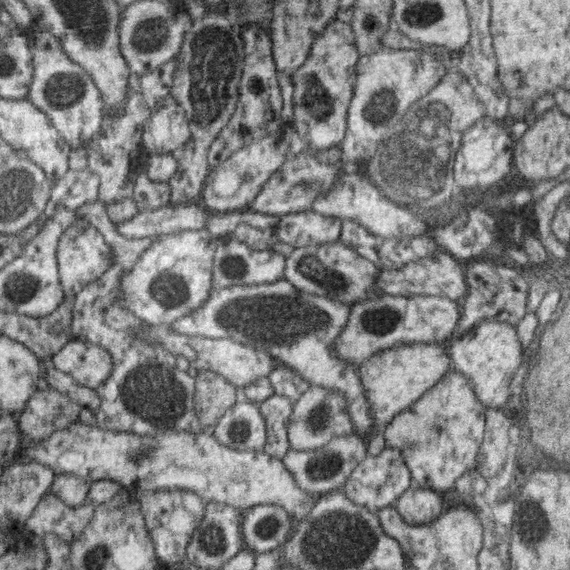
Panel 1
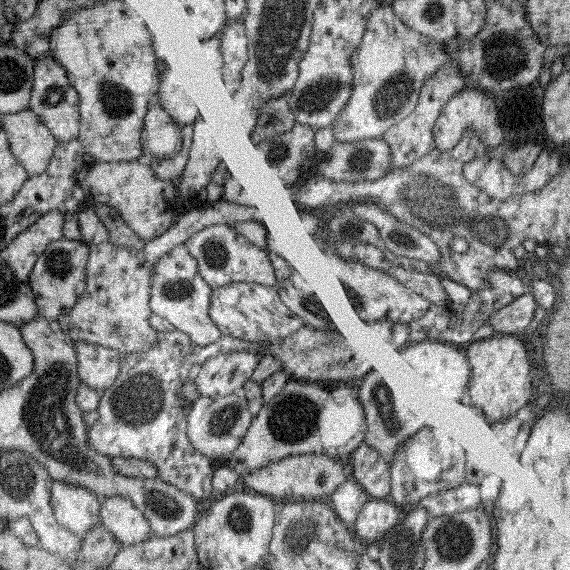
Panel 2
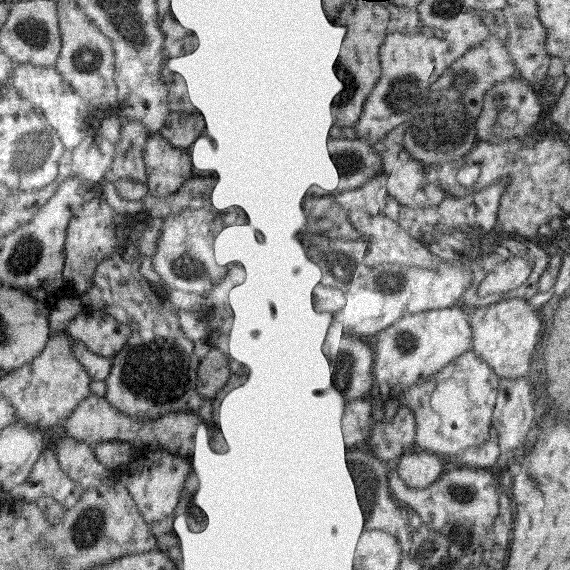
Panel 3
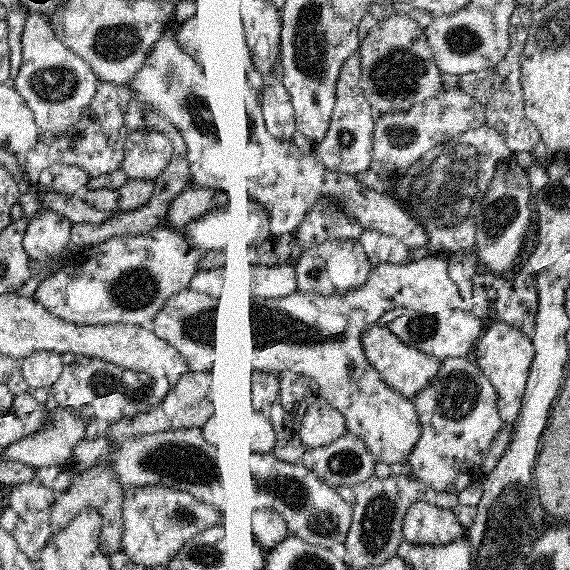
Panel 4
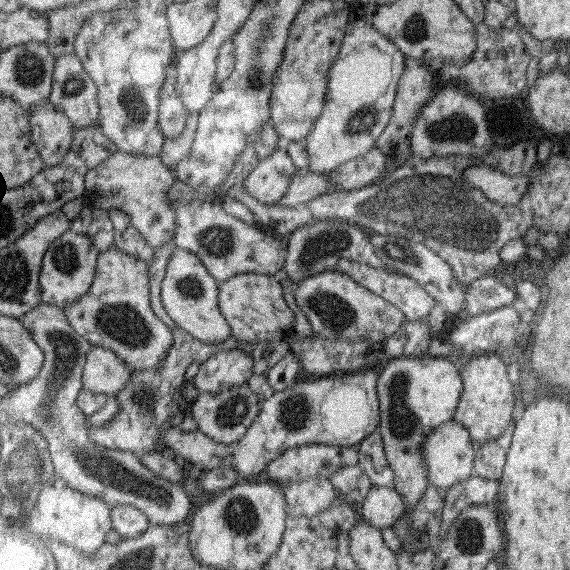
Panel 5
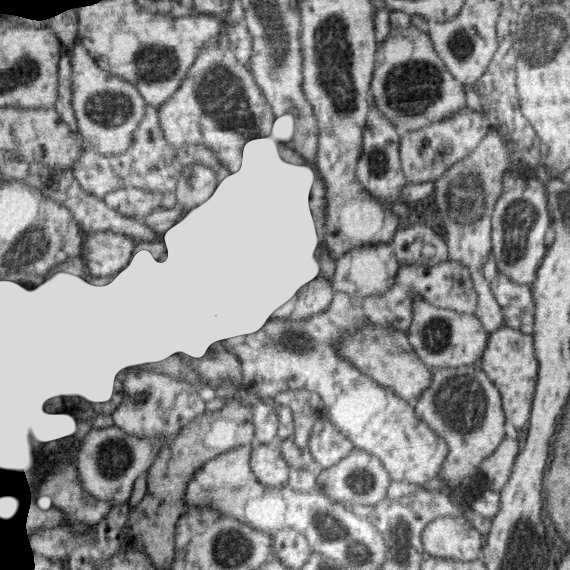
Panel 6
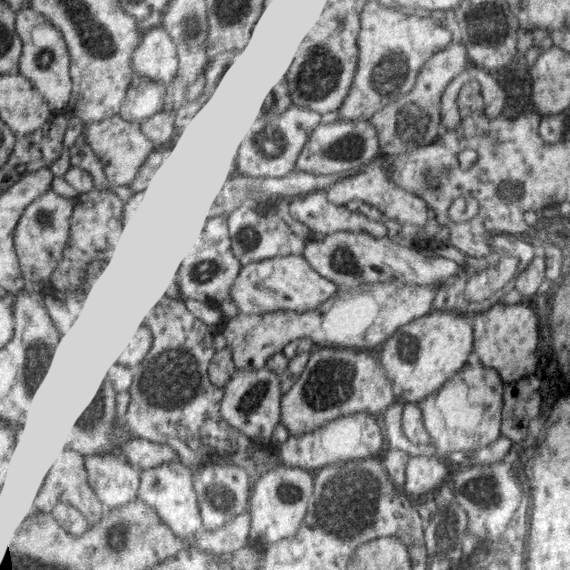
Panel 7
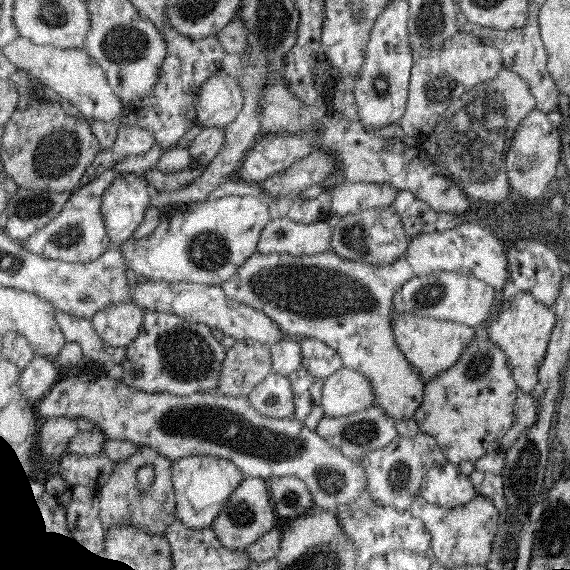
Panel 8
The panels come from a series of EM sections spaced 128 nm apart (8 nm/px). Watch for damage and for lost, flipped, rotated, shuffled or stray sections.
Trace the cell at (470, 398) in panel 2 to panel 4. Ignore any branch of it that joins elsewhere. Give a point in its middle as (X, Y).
(506, 354)

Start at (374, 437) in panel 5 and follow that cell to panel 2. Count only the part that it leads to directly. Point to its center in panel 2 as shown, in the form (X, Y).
(371, 473)

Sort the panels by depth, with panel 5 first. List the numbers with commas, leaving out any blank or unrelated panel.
5, 2, 7, 3, 1, 8, 4, 6

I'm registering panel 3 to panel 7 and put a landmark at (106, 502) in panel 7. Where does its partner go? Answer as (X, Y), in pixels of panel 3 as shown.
(82, 495)

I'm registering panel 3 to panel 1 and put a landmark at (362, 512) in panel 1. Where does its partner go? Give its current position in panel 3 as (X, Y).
(370, 471)

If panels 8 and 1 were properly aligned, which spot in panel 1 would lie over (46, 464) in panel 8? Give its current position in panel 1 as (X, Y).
(21, 511)

